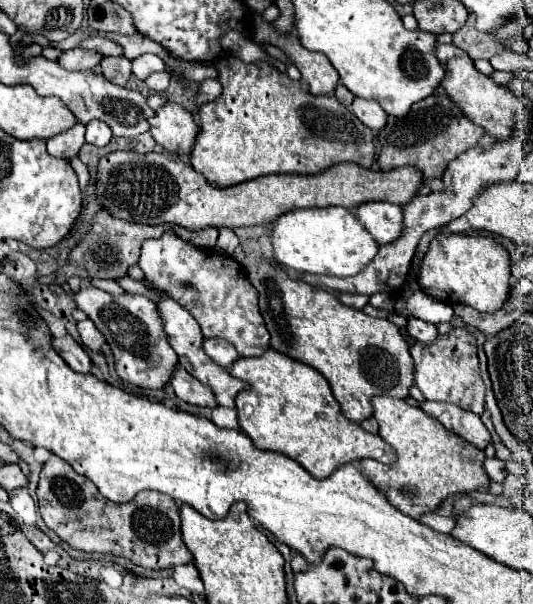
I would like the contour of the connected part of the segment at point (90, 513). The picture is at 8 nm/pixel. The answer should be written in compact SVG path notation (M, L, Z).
M54 454L40 472L36 494L46 526L76 550L124 556L150 570L174 568L194 560L180 536L180 504L166 494L144 490L126 504L114 504L106 500L86 476L74 472L70 464Z

